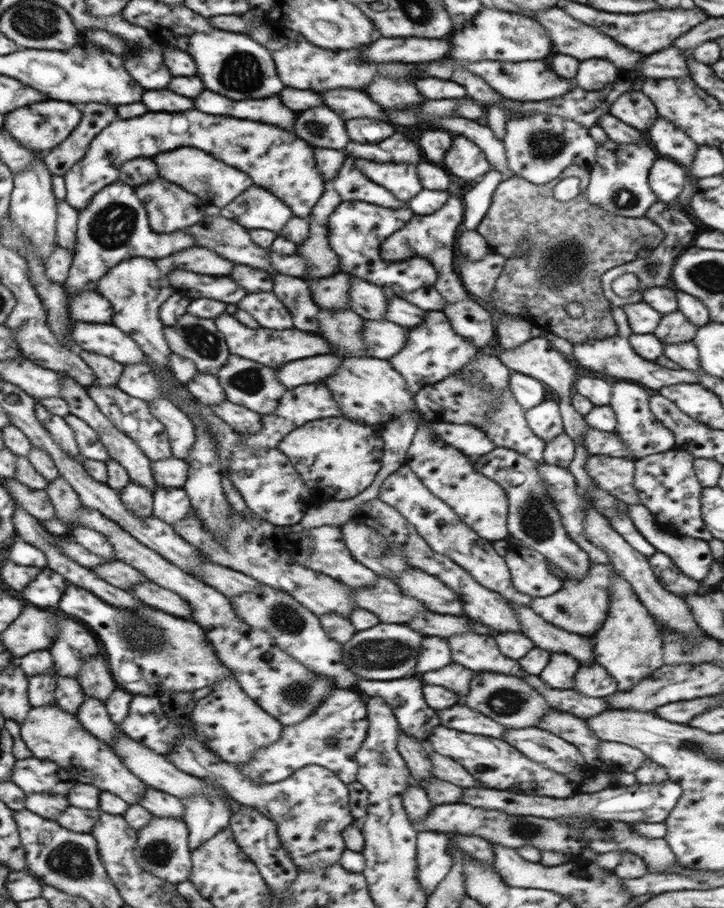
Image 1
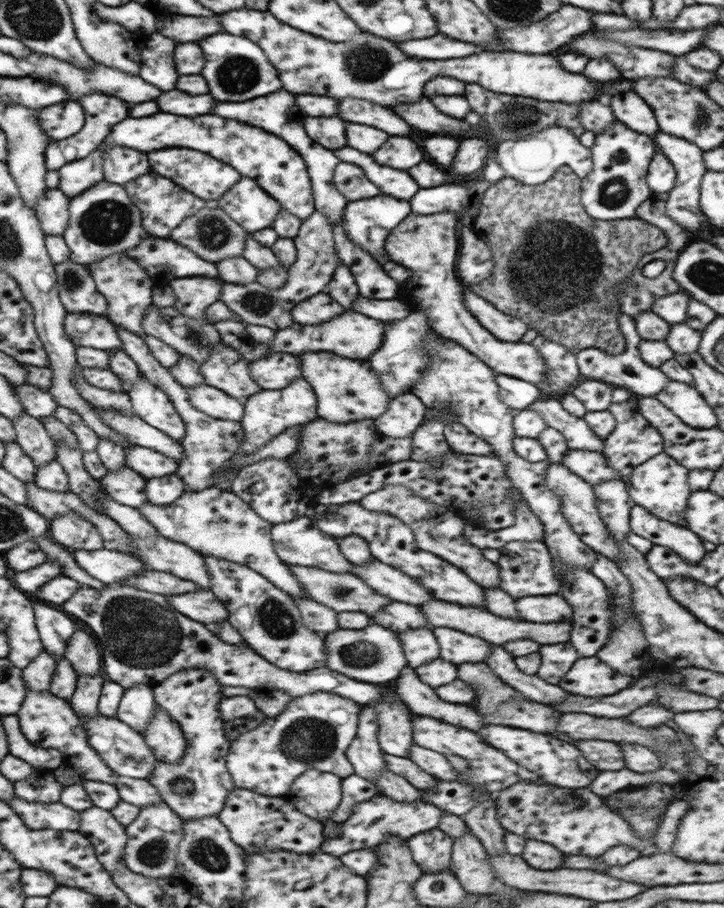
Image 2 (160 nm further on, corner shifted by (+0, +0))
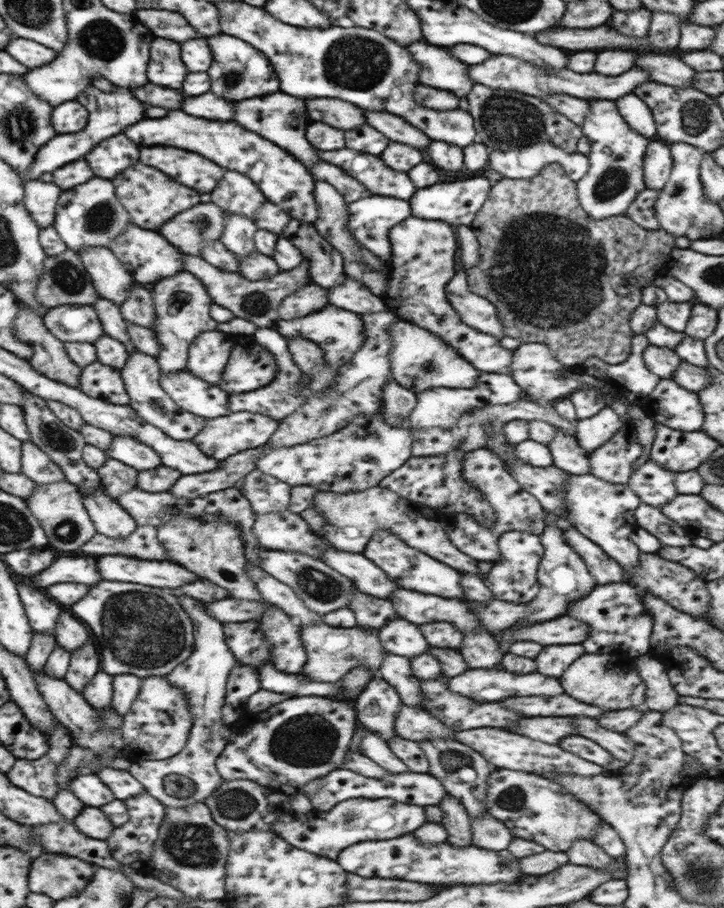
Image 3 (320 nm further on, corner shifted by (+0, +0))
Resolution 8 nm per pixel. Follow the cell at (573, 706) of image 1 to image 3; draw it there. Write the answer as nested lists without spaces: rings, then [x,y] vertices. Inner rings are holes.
[[[484,629],[464,631],[462,648],[458,651],[470,669],[483,669],[496,667],[504,669],[502,658],[504,653],[499,642],[492,638]]]

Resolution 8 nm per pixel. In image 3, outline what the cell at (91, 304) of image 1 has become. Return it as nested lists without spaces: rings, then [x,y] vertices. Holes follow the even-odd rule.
[[[67,248],[62,254],[47,256],[43,265],[42,276],[38,280],[35,290],[36,300],[40,304],[48,308],[63,304],[93,306],[93,302],[99,294],[96,292],[92,279],[76,251]]]

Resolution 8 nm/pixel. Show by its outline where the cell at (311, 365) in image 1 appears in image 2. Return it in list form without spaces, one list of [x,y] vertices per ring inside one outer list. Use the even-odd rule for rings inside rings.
[[[264,353],[258,360],[249,361],[250,375],[258,386],[278,390],[302,377],[299,357],[288,353]]]

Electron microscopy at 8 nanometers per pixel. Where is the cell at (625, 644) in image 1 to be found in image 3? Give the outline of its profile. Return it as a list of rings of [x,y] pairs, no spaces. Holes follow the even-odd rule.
[[[562,527],[562,534],[565,541],[583,557],[590,575],[598,585],[623,583],[627,580],[618,562],[574,527]]]

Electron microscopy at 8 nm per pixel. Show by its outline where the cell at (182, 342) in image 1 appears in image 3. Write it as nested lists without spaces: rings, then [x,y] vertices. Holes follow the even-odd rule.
[[[134,283],[119,309],[127,322],[146,328],[152,328],[155,325],[153,300],[148,285]]]

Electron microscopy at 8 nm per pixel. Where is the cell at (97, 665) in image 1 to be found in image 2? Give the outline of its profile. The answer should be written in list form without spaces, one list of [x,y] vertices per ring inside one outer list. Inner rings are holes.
[[[76,630],[66,646],[66,659],[78,675],[104,675],[102,658],[94,637],[85,631]]]

